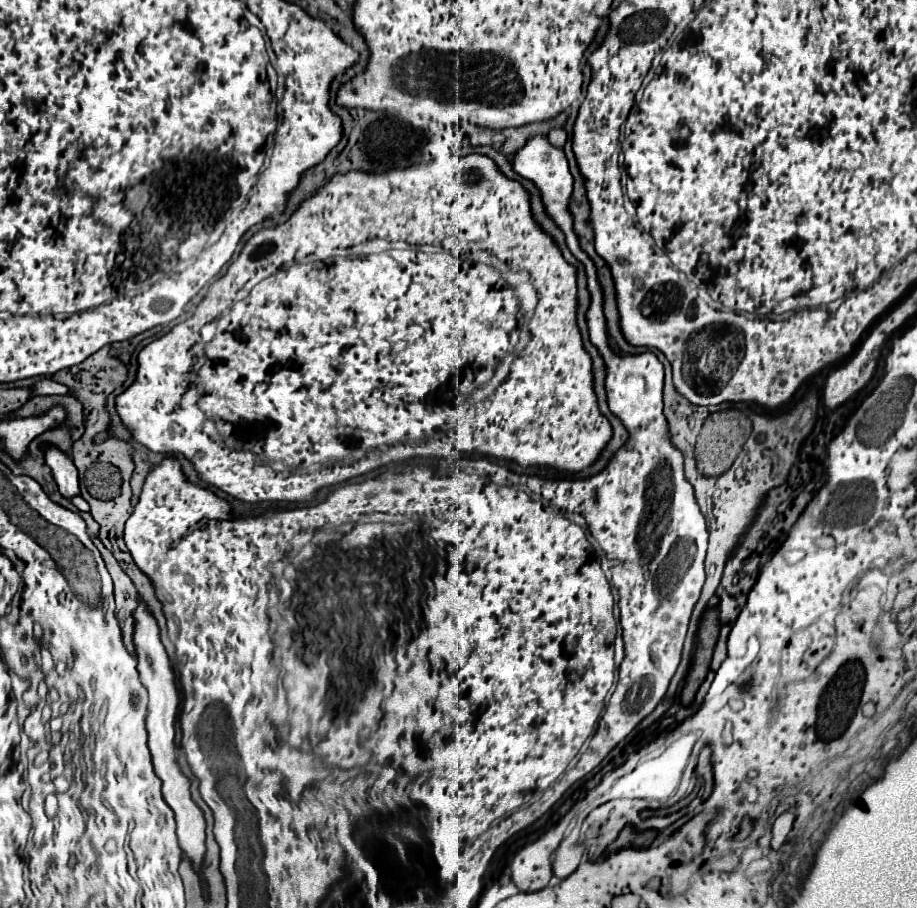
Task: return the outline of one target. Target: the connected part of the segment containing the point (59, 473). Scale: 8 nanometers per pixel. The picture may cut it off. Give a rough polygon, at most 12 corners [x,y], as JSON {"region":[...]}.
{"region":[[46,447],[46,465],[64,497],[78,495],[78,471],[60,447]]}

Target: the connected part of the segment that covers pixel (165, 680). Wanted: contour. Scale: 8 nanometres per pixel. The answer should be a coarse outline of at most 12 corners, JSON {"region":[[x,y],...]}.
{"region":[[148,603],[134,609],[148,747],[182,851],[198,867],[204,815],[174,753],[178,689]]}

